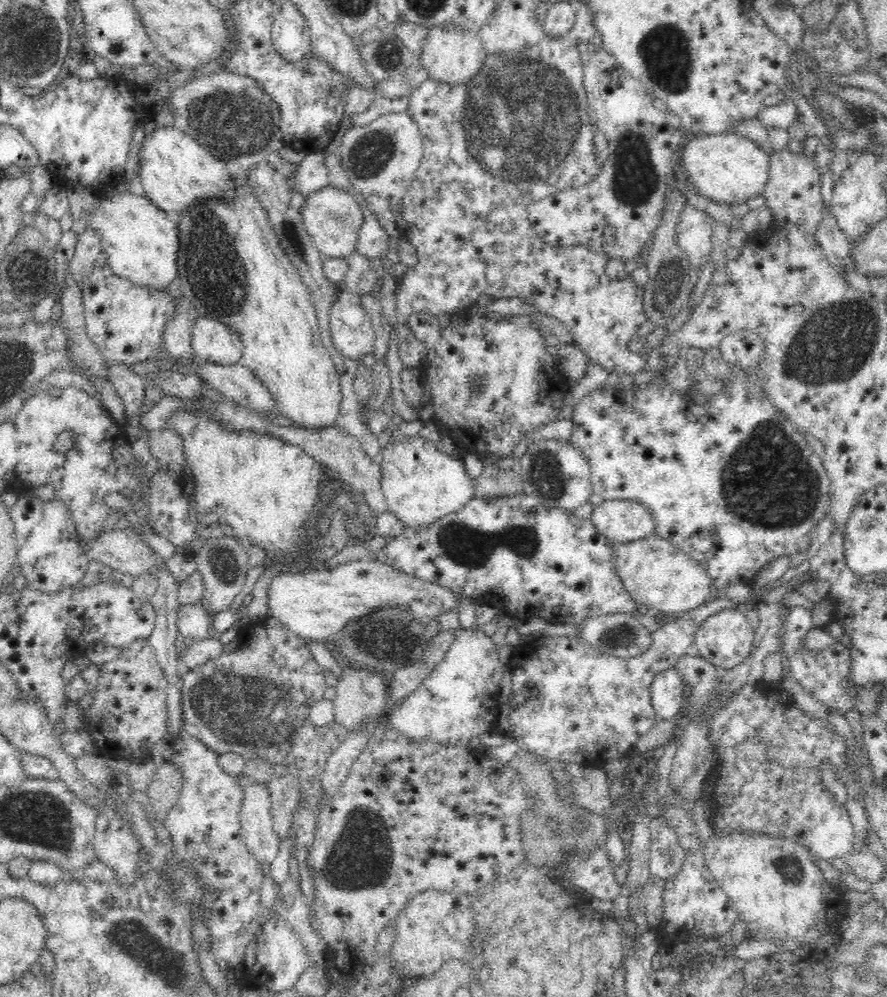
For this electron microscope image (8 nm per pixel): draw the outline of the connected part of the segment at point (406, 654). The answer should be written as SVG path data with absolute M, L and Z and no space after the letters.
M384 607L349 622L342 632L324 640L324 645L345 665L367 668L389 678L403 666L412 666L422 660L431 644L426 637L426 625L400 607Z

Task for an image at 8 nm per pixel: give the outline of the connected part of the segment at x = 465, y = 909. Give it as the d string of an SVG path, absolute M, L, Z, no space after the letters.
M428 889L413 896L390 925L396 929L392 961L405 977L428 977L450 960L468 958L474 938L472 906L468 894Z

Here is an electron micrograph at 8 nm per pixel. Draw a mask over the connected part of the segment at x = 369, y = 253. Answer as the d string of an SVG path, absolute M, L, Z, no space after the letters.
M367 210L362 226L358 229L356 252L368 260L378 261L389 256L389 234L379 224L379 220L371 210Z

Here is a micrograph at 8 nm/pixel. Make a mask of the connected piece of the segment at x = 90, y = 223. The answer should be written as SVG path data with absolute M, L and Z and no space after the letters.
M126 189L110 198L101 198L97 205L88 213L85 230L97 230L101 238L101 249L106 252L109 266L120 280L139 287L156 287L168 290L168 286L176 280L178 268L178 248L180 246L179 230L176 221L172 221L166 213L154 203L148 201L141 192L129 192Z

